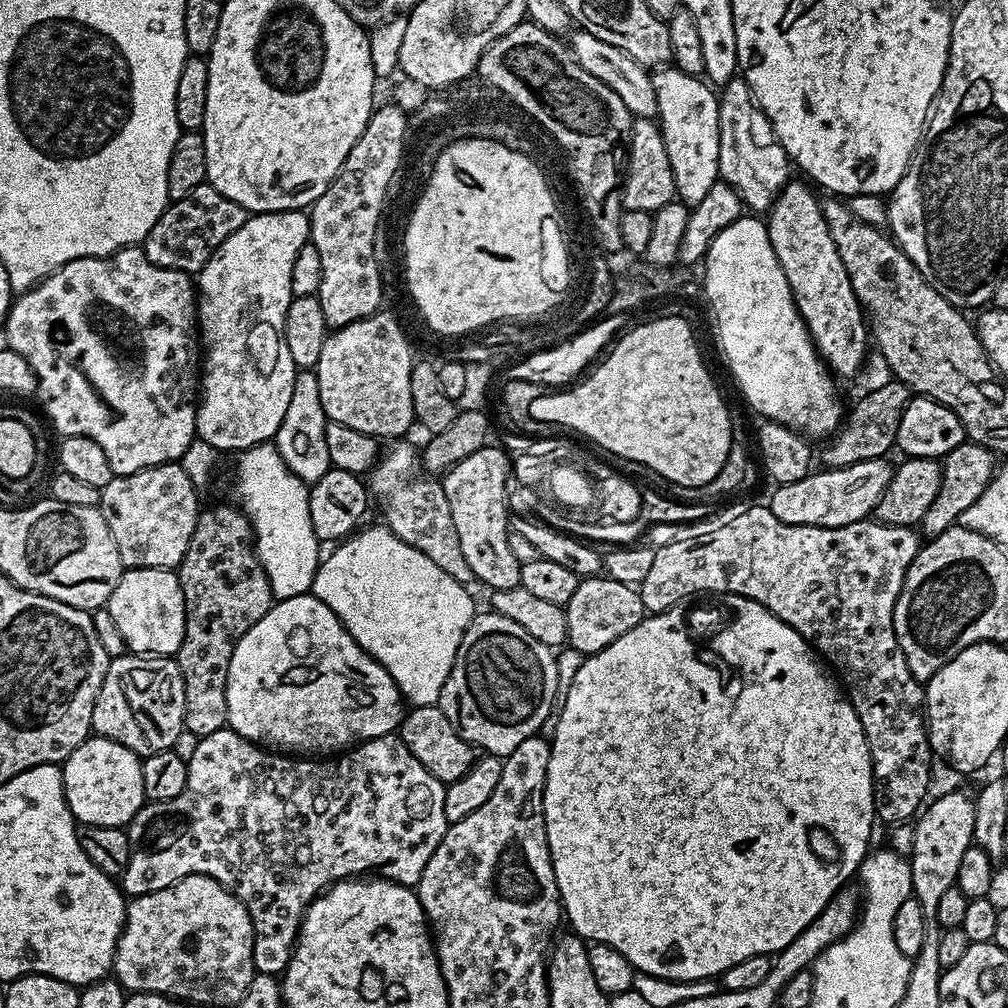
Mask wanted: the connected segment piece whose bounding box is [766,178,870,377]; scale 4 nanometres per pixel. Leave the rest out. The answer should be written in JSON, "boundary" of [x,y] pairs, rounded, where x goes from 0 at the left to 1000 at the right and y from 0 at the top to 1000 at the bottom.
{"boundary":[[[783,178],[760,211],[764,244],[768,244],[768,252],[772,256],[772,264],[776,264],[776,272],[780,272],[780,280],[784,280],[790,306],[798,316],[798,322],[802,324],[811,349],[830,374],[845,373],[857,361],[857,348],[861,341],[863,345],[863,325],[859,320],[859,311],[849,295],[849,289],[843,284],[843,276],[831,252],[831,244],[827,244],[823,224],[819,224],[814,195],[810,195],[801,187],[803,184],[797,178],[794,179]]]}

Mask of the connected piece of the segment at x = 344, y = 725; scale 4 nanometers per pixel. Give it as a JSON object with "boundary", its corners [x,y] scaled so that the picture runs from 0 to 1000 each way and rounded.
{"boundary":[[[309,589],[274,595],[270,604],[259,615],[252,617],[252,621],[248,621],[248,625],[244,625],[242,632],[234,638],[234,644],[228,653],[228,665],[224,677],[224,700],[226,701],[225,721],[231,726],[249,734],[251,738],[273,744],[278,748],[289,748],[294,752],[325,752],[330,748],[340,747],[354,738],[359,738],[363,734],[392,727],[403,705],[391,673],[387,673],[385,666],[366,647],[360,647],[353,634],[342,625],[337,614],[327,605],[327,601],[323,601],[314,591]]]}

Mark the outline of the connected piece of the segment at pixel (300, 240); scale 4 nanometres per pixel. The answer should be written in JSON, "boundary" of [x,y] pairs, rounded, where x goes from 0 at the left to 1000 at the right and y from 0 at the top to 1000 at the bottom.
{"boundary":[[[301,209],[255,210],[212,252],[196,271],[196,341],[200,346],[200,380],[196,385],[194,431],[212,446],[237,449],[253,440],[269,438],[274,432],[288,391],[292,391],[295,363],[288,355],[288,343],[282,341],[282,316],[291,292],[288,288],[288,268],[296,248],[307,241],[308,218]]]}

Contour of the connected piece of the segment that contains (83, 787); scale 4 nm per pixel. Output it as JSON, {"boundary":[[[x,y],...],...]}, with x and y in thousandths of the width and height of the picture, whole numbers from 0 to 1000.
{"boundary":[[[94,728],[88,729],[87,733],[81,735],[70,748],[67,749],[66,754],[63,755],[62,765],[63,768],[63,791],[67,797],[67,802],[71,806],[72,811],[80,818],[92,817],[93,819],[105,819],[106,821],[123,821],[133,812],[133,808],[137,808],[137,804],[142,802],[145,795],[143,793],[143,781],[141,780],[141,754],[134,746],[131,746],[125,740],[121,740],[117,736],[107,734],[103,730]]]}

